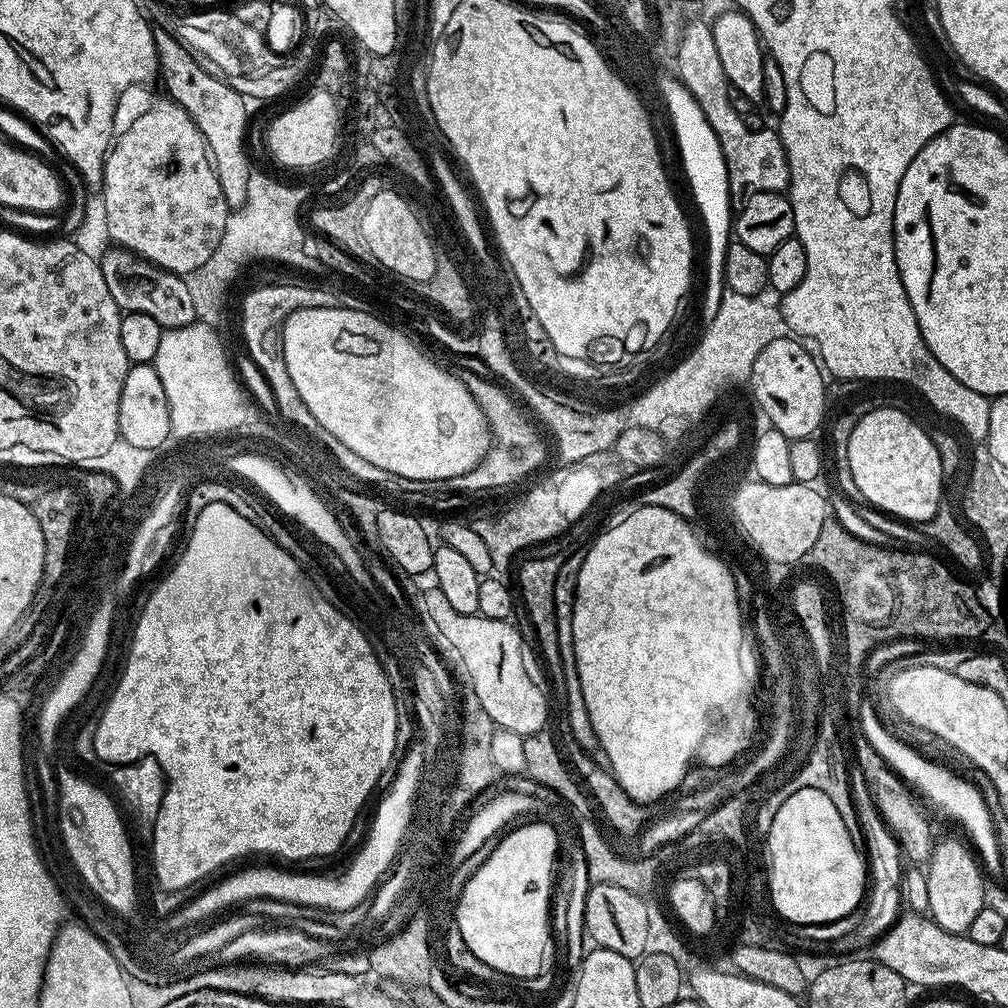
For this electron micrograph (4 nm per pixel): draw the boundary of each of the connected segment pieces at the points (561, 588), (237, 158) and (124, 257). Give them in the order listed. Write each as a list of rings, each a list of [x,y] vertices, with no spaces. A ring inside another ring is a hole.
[[[576,548],[567,557],[563,557],[560,566],[560,577],[554,590],[554,614],[558,622],[558,654],[562,654],[562,666],[559,675],[564,675],[564,704],[568,707],[568,728],[576,739],[579,751],[588,755],[591,760],[607,765],[606,750],[602,750],[602,742],[598,742],[598,734],[594,734],[594,726],[590,722],[590,710],[586,710],[586,698],[582,698],[582,682],[578,678],[578,666],[574,654],[574,630],[572,629],[572,607],[576,597],[576,575],[584,561],[585,549]]]
[[[167,27],[155,29],[154,42],[160,63],[159,83],[164,83],[164,88],[168,91],[165,93],[175,100],[178,106],[182,106],[186,110],[186,114],[190,114],[190,118],[198,126],[204,143],[208,145],[212,168],[218,174],[218,186],[222,186],[222,194],[226,196],[229,209],[235,210],[246,198],[246,182],[250,171],[248,152],[244,149],[244,131],[248,128],[248,108],[244,105],[247,104],[245,97],[239,96],[230,86],[226,86],[226,82],[214,78],[214,74],[206,74],[206,70],[202,70],[202,66],[198,66],[198,62],[194,62],[190,50],[186,50],[182,46],[182,42],[178,42],[178,38],[174,38]]]
[[[112,246],[109,249],[105,256],[99,257],[100,269],[102,278],[106,278],[106,287],[110,289],[114,302],[118,302],[121,313],[150,314],[150,318],[154,318],[154,322],[158,322],[165,330],[190,326],[197,321],[190,286],[185,277],[142,260],[135,252],[128,252],[125,248]]]

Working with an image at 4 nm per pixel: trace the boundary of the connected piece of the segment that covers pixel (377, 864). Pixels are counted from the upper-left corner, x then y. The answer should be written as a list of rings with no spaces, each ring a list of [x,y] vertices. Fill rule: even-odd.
[[[396,816],[394,820],[378,820],[371,817],[364,846],[357,852],[354,860],[339,874],[308,874],[306,872],[288,872],[268,866],[256,866],[242,870],[226,880],[198,895],[194,900],[180,907],[166,920],[166,925],[185,931],[188,926],[238,902],[265,899],[267,901],[286,901],[323,912],[337,913],[346,909],[361,907],[374,892],[379,882],[393,867],[392,862],[403,847],[407,827],[406,818]]]

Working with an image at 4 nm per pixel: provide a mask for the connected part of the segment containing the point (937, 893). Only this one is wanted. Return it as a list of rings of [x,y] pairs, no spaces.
[[[940,840],[935,845],[932,858],[926,864],[930,902],[928,912],[942,930],[957,934],[967,933],[970,922],[978,914],[978,910],[986,907],[984,900],[985,873],[974,855],[973,849],[960,840]]]

